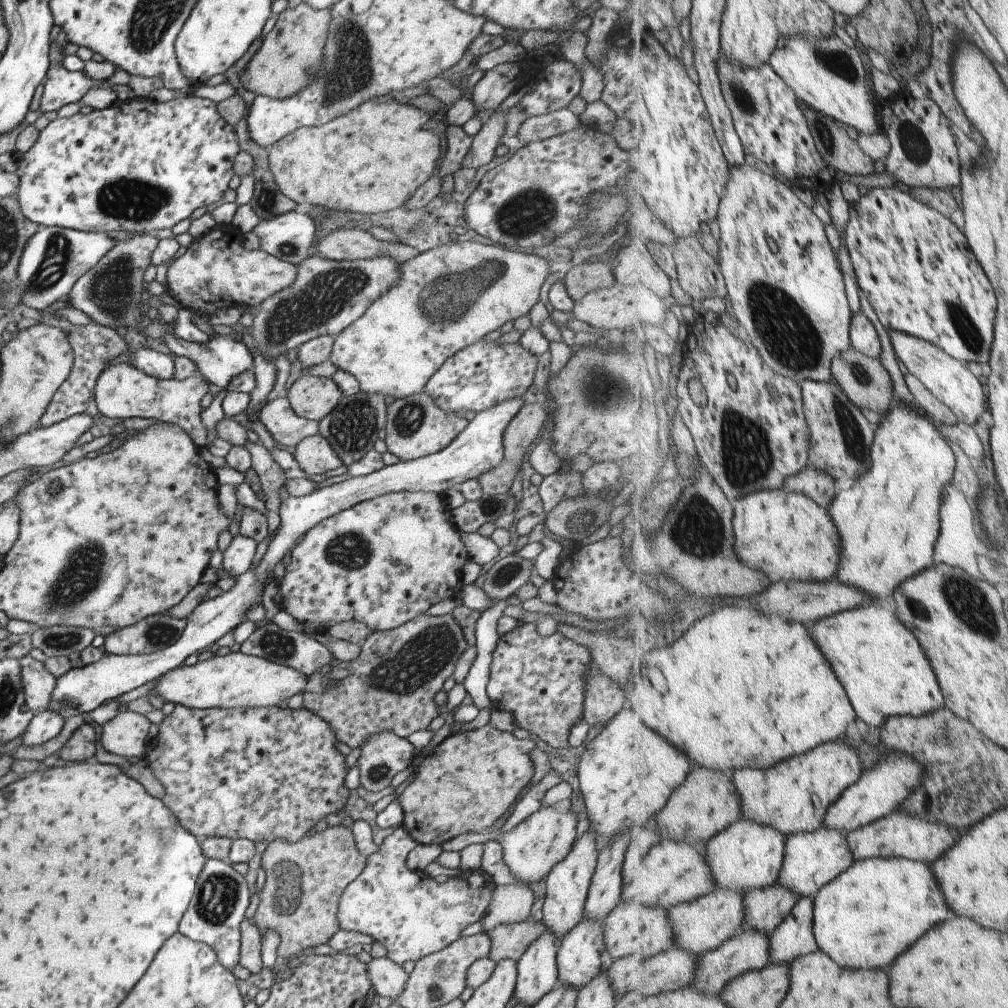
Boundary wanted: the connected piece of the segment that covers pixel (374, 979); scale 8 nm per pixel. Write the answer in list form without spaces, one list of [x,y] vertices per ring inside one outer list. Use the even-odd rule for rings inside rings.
[[[387,957],[372,958],[364,965],[376,995],[389,997],[395,1002],[404,990],[408,974]]]

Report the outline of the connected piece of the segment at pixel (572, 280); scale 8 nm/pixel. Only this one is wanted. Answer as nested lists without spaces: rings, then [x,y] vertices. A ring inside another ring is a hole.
[[[581,262],[567,270],[562,278],[569,298],[577,302],[589,291],[603,287],[611,287],[615,284],[609,264],[603,262]]]

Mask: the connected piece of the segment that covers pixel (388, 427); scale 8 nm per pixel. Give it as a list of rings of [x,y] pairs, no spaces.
[[[421,392],[402,399],[395,399],[386,408],[384,420],[386,451],[397,457],[399,461],[408,461],[445,448],[461,432],[468,422],[463,416],[444,413],[425,394]]]

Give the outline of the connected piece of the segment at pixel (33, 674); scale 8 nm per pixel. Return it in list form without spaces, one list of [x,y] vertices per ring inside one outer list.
[[[20,657],[18,663],[26,707],[34,712],[45,710],[55,684],[54,676],[45,670],[44,663],[32,657]]]

